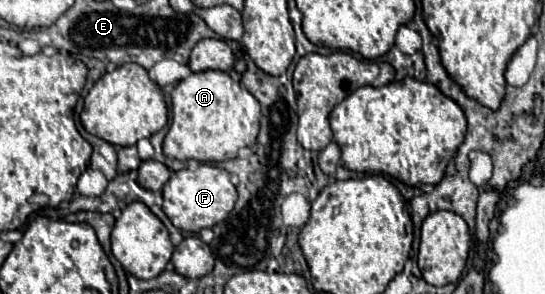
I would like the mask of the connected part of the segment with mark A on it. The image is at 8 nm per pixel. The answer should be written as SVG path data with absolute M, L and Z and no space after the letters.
M201 71L177 83L171 93L171 127L163 141L169 159L221 163L235 159L241 147L253 147L259 133L259 101L225 71Z

